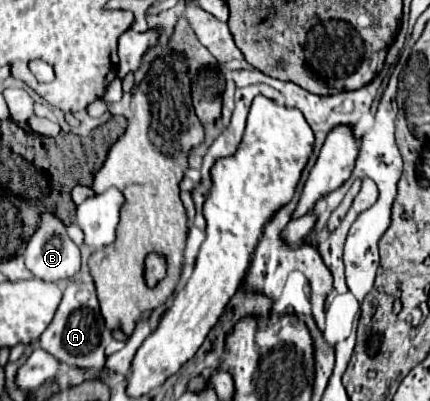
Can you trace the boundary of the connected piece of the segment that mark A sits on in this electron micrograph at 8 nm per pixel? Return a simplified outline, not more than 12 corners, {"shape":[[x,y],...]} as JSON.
{"shape":[[68,282],[40,348],[100,370],[112,334],[94,282]]}

